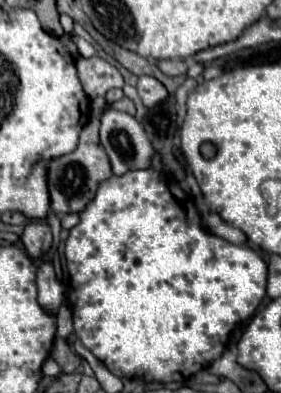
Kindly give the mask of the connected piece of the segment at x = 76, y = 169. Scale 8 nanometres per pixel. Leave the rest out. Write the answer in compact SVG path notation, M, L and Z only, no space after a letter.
M91 117L85 129L81 131L79 147L69 155L51 161L49 165L49 193L53 213L57 215L81 213L93 201L99 185L109 177L111 177L111 163L99 141L99 117Z

